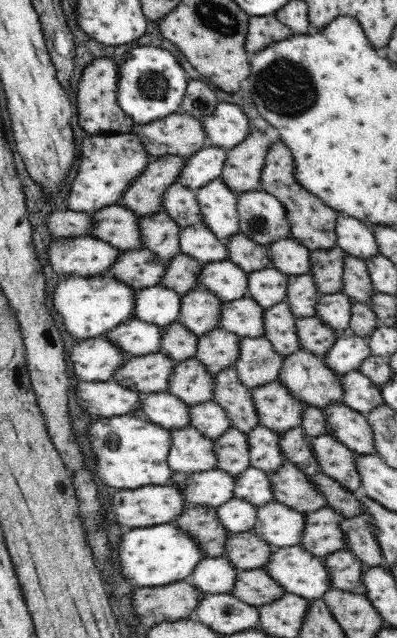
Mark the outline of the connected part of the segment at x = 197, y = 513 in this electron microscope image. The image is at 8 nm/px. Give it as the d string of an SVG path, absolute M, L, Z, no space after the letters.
M195 505L183 510L174 524L199 543L206 557L219 558L225 554L225 543L231 533L219 521L217 509Z

